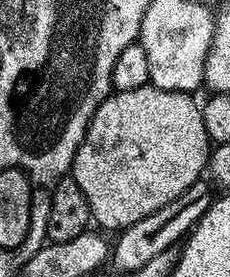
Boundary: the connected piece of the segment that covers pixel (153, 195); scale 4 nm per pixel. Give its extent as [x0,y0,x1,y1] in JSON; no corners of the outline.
[70,85,210,233]

